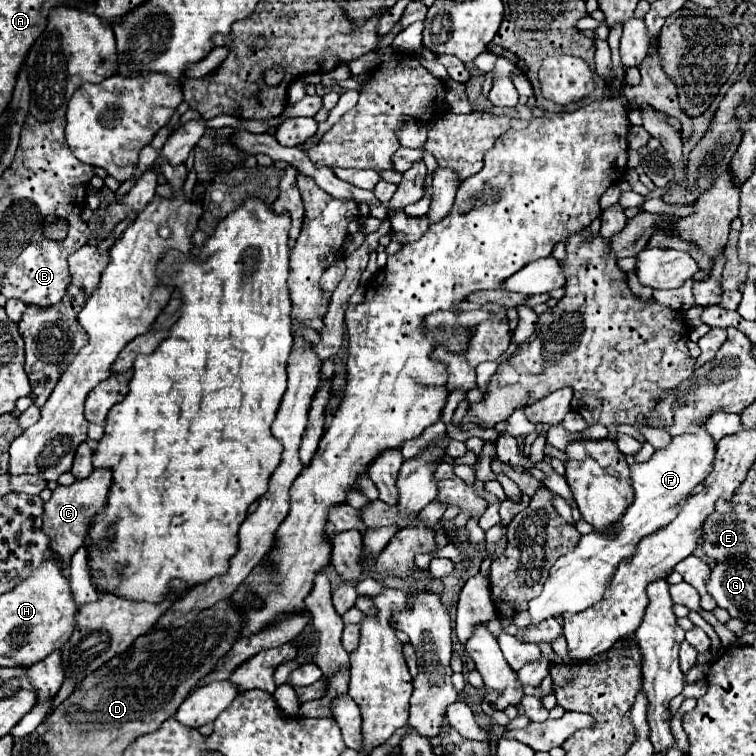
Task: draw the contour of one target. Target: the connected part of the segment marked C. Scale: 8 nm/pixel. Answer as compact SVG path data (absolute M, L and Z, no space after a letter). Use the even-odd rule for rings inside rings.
M95 468L87 478L79 478L71 486L57 486L53 490L53 496L45 502L45 532L51 538L51 550L65 554L65 568L69 566L75 550L83 546L89 530L89 520L105 506L111 482L113 478L109 468Z

